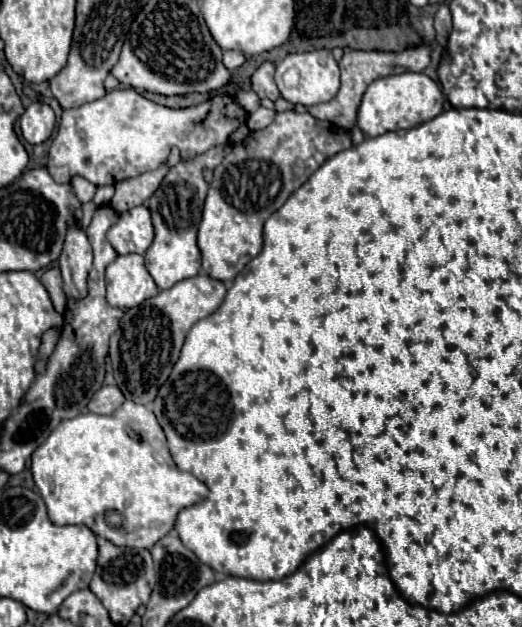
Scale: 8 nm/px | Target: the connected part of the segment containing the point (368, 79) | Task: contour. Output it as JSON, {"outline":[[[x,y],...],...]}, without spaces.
{"outline":[[[422,45],[416,49],[406,49],[402,53],[386,53],[386,51],[344,51],[344,57],[340,61],[340,71],[342,71],[342,87],[338,91],[338,95],[328,101],[328,103],[320,103],[320,105],[312,105],[308,107],[308,111],[324,121],[330,121],[338,127],[344,129],[352,129],[356,125],[356,111],[360,105],[360,99],[366,91],[366,87],[378,79],[378,77],[386,77],[386,75],[396,75],[396,73],[404,73],[404,71],[418,71],[422,73],[430,63],[430,47]]]}

